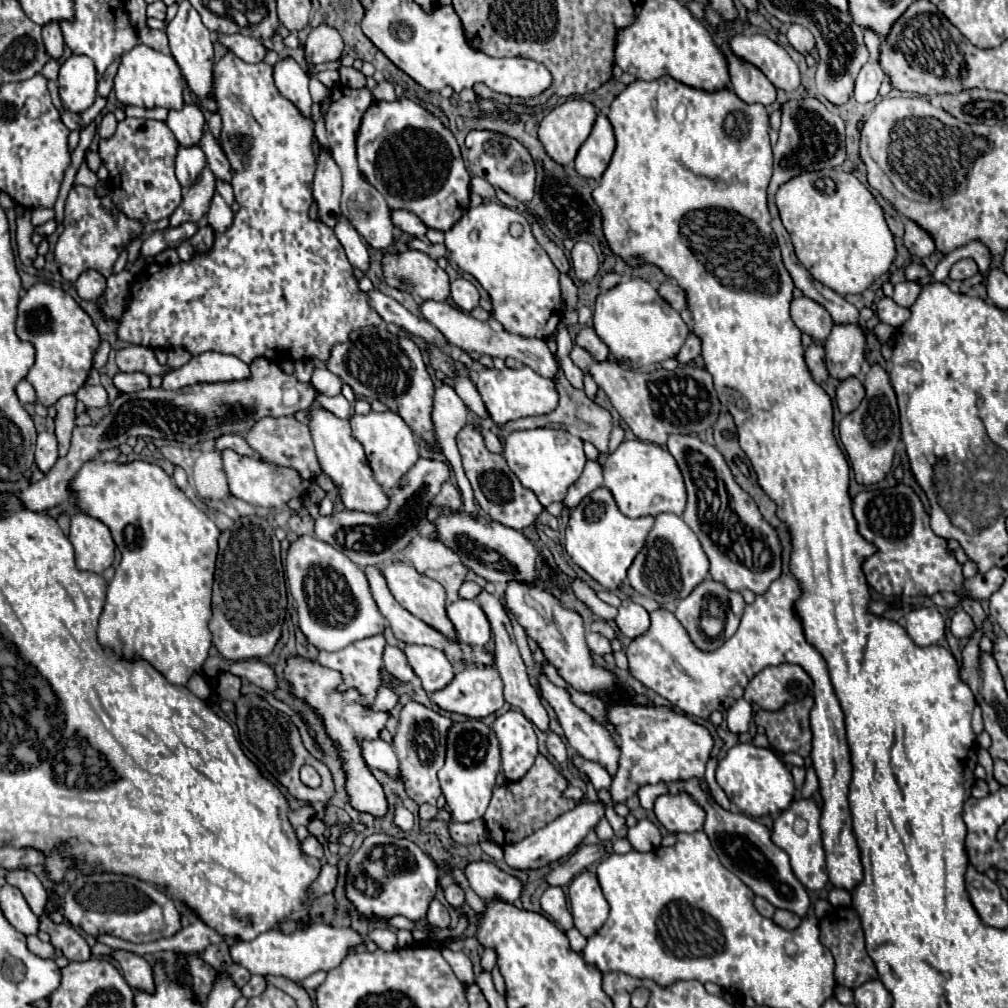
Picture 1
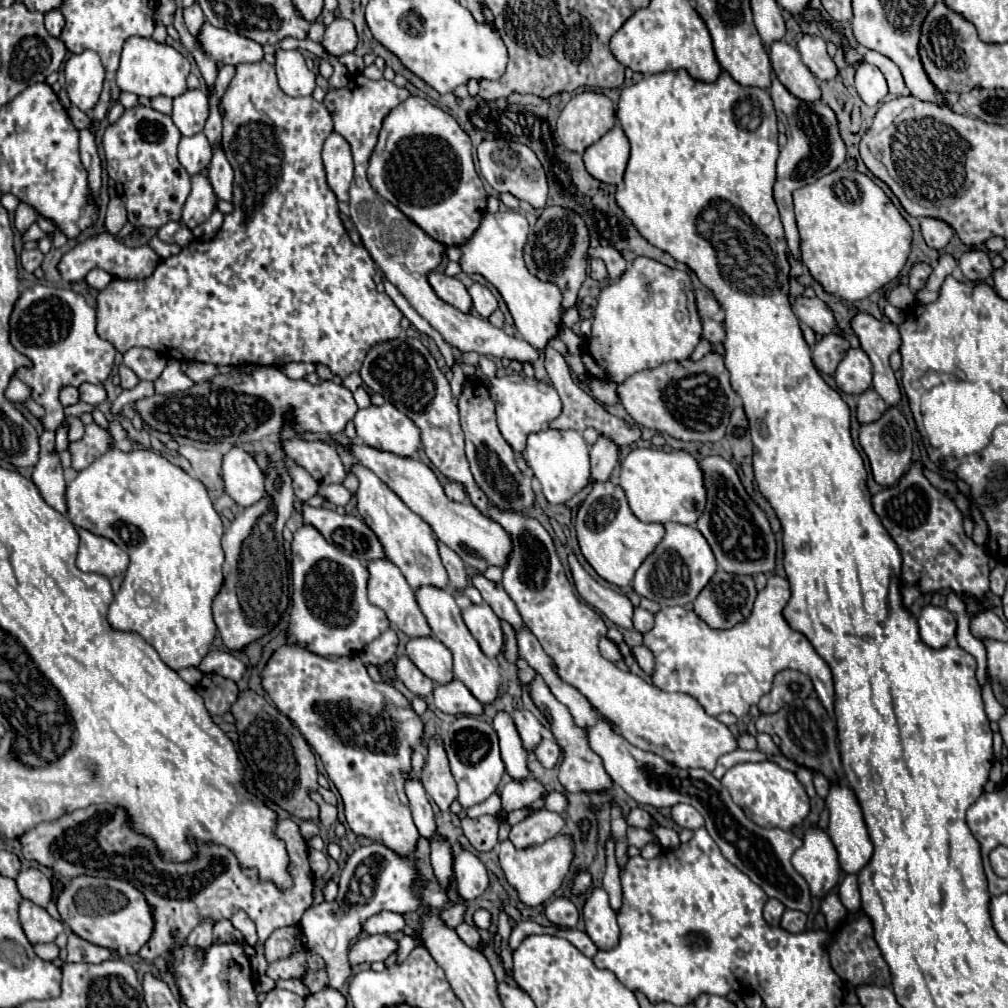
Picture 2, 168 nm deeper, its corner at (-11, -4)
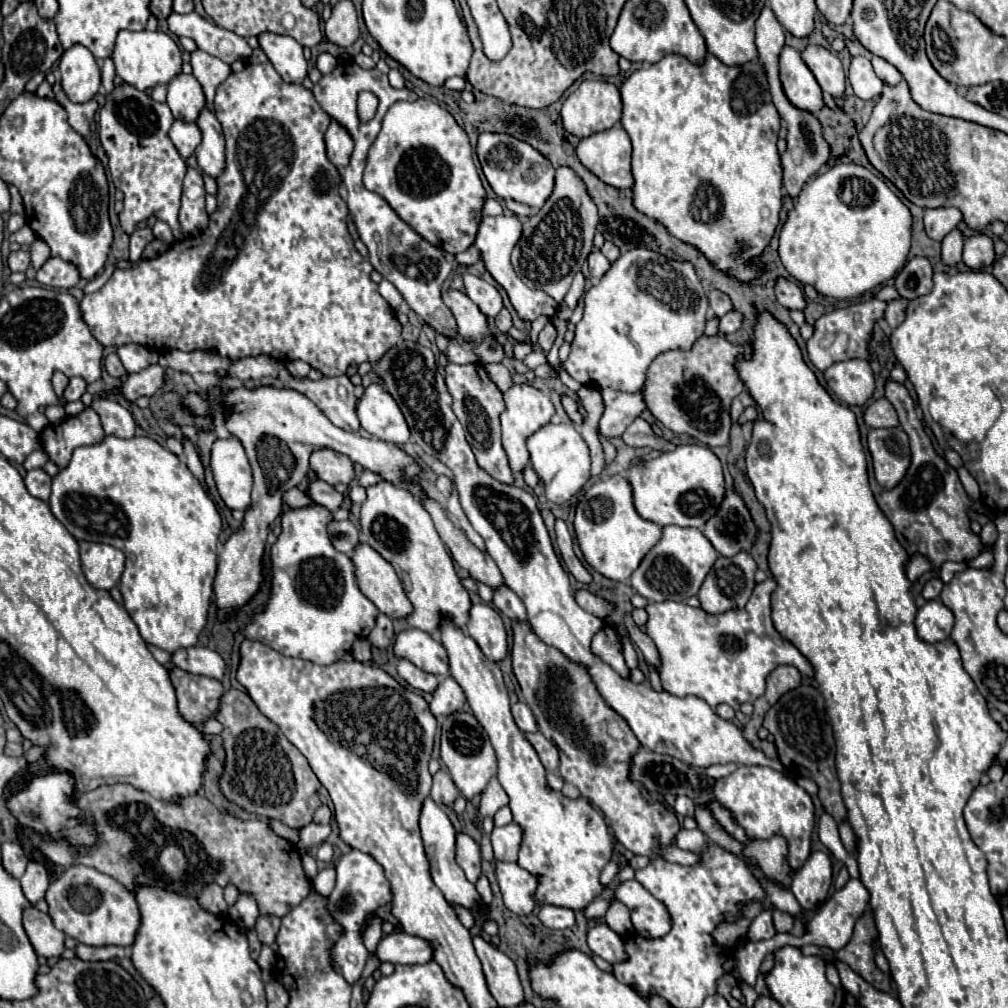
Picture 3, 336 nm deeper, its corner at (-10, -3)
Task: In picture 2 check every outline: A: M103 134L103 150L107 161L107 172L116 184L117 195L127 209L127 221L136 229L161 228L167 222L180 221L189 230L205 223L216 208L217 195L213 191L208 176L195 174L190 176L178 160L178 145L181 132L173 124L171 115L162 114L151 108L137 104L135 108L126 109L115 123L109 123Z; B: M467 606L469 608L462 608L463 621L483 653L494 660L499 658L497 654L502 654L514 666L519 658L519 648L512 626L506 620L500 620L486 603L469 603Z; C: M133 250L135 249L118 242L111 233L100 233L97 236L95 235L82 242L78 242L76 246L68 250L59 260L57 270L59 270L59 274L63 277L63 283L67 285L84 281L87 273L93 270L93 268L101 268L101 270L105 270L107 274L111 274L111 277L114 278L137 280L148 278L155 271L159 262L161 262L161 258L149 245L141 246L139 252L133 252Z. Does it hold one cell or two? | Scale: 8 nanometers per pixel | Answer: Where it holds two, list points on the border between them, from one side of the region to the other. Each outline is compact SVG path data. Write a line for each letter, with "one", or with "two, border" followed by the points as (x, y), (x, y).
A: two, border (190, 176), (190, 189), (181, 209), (180, 220)
B: two, border (500, 620), (500, 628), (503, 633), (502, 653)
C: one

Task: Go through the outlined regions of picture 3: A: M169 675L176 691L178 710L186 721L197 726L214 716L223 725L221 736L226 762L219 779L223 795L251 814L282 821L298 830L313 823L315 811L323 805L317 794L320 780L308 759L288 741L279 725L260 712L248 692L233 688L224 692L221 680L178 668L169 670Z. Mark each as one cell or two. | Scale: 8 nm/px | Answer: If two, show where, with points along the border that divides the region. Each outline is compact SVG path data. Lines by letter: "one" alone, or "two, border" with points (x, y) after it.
A: two, border (224, 692), (219, 698), (219, 705), (215, 716)

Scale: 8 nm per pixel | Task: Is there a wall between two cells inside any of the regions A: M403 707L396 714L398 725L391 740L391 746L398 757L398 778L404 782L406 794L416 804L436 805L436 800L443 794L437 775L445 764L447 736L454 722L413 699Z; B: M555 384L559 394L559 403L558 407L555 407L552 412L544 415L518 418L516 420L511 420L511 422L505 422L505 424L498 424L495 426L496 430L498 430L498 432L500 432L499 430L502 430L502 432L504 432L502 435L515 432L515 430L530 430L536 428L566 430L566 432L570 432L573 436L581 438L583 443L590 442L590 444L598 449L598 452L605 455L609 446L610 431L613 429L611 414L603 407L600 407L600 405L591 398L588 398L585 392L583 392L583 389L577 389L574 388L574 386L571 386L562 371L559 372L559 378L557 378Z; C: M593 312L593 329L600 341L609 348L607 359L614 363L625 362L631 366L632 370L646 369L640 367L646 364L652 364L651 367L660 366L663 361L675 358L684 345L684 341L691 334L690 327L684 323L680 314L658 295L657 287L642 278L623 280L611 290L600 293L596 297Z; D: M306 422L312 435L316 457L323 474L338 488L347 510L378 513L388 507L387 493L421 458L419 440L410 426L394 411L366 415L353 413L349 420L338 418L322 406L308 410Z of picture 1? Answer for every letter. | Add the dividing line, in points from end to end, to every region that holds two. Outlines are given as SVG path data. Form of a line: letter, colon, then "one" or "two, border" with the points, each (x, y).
A: one
B: one
C: one
D: two, border (349, 420), (353, 437), (363, 447), (364, 462), (370, 468), (375, 481), (386, 493)

